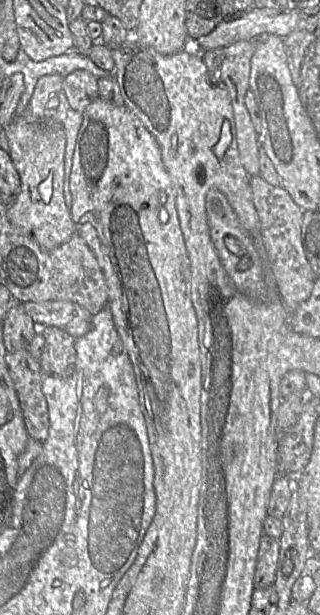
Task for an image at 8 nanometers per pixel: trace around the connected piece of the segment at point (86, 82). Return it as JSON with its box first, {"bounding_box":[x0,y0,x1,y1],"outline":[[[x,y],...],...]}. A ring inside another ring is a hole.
{"bounding_box":[62,70,99,112],"outline":[[[75,70],[64,78],[62,92],[70,106],[79,112],[99,98],[98,79],[87,70]]]}

